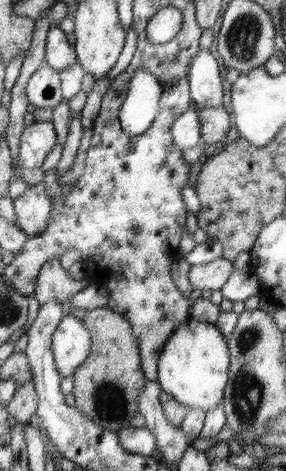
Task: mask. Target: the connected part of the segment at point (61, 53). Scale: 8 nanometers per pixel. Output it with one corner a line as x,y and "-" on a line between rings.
52,26
45,42
46,62
57,72
61,72
76,60
76,52
70,35
65,34
58,26

